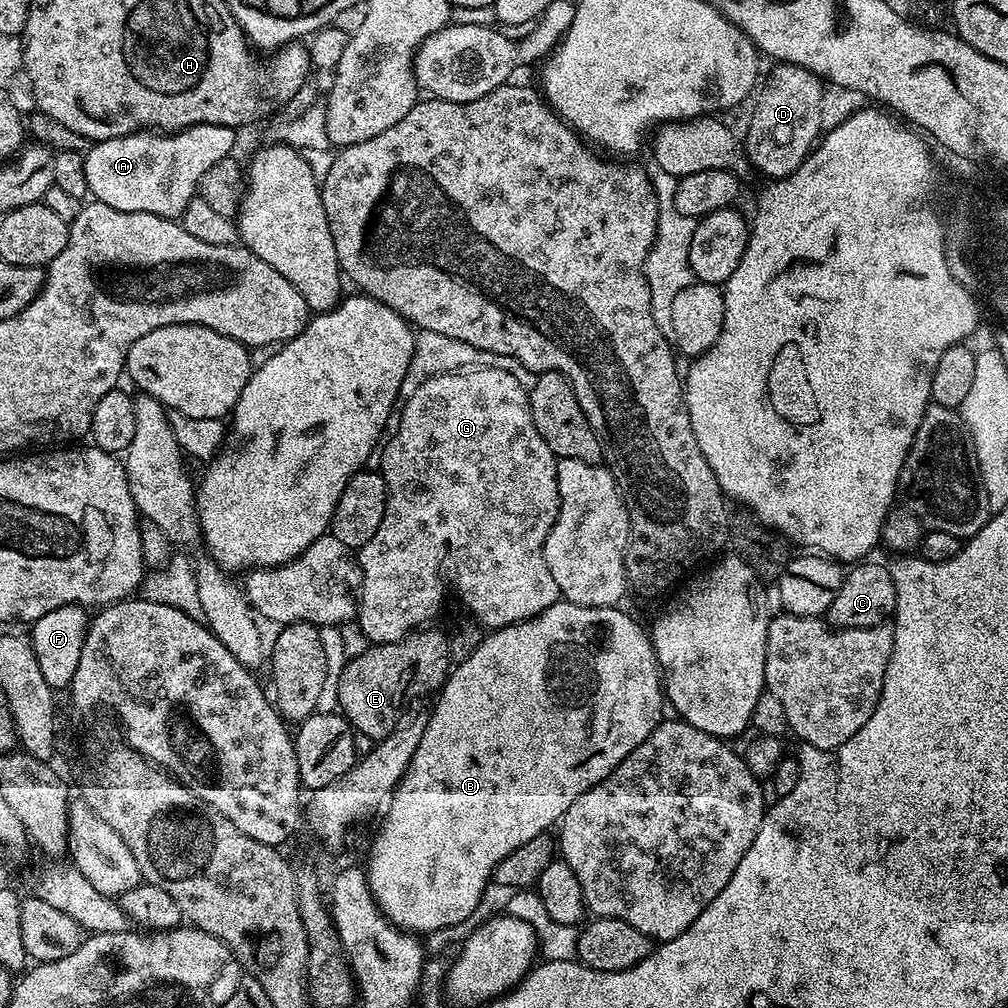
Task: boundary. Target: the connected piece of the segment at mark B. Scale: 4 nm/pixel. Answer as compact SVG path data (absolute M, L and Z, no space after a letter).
M558 602L554 606L547 608L542 614L538 614L529 620L524 620L521 624L511 624L505 628L489 631L485 635L484 641L478 646L478 650L474 650L474 654L470 654L470 658L466 658L466 662L455 665L449 671L447 680L444 681L438 695L435 697L435 700L437 700L436 705L432 708L432 717L430 715L427 717L422 742L418 742L418 750L414 750L414 758L410 762L408 772L400 779L400 783L396 785L395 792L391 793L390 799L387 801L386 809L388 808L388 813L385 814L384 821L381 822L380 829L377 830L376 837L372 840L372 849L368 852L368 864L366 863L368 889L372 891L372 897L376 899L377 906L391 924L396 925L397 928L403 931L421 934L420 932L440 932L443 928L452 928L455 924L460 924L463 920L470 919L472 911L479 906L480 899L484 896L484 887L490 884L492 880L492 872L498 866L498 862L502 862L502 858L506 858L506 854L518 850L518 846L526 846L526 842L530 842L530 838L545 835L549 831L548 827L551 824L552 827L559 825L560 820L566 814L566 810L570 810L570 806L574 806L576 799L582 794L586 794L586 790L598 786L598 782L602 782L614 771L654 731L656 725L661 723L662 715L660 716L660 711L666 708L666 696L662 691L662 669L656 662L656 652L652 648L651 635L645 629L643 632L626 613L619 612L620 610L616 606L611 608L587 608L581 604Z

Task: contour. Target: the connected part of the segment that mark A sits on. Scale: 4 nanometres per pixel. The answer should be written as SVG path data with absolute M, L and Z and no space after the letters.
M203 127L184 128L181 132L171 134L161 134L156 130L145 130L129 136L95 141L91 150L83 153L89 193L99 203L114 206L114 210L158 214L165 218L183 217L186 206L192 201L192 197L197 195L202 174L206 170L210 170L210 166L214 166L216 160L221 160L230 152L228 140L224 137L227 135L220 134L217 140L212 140L208 145L204 145L200 141L204 132Z

